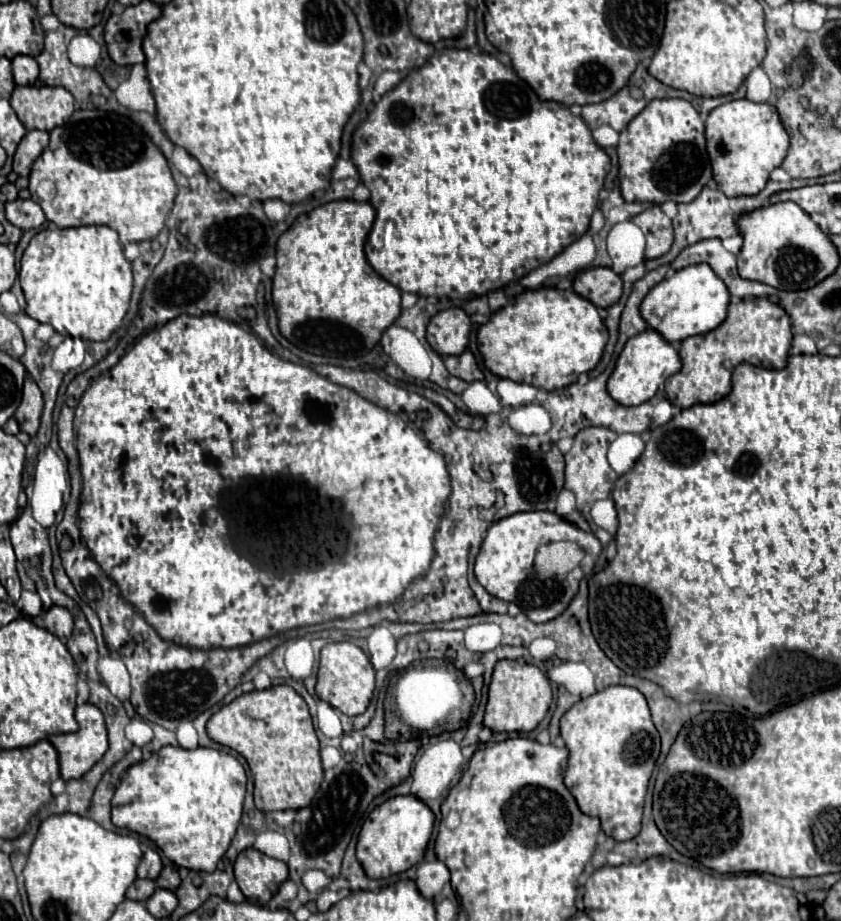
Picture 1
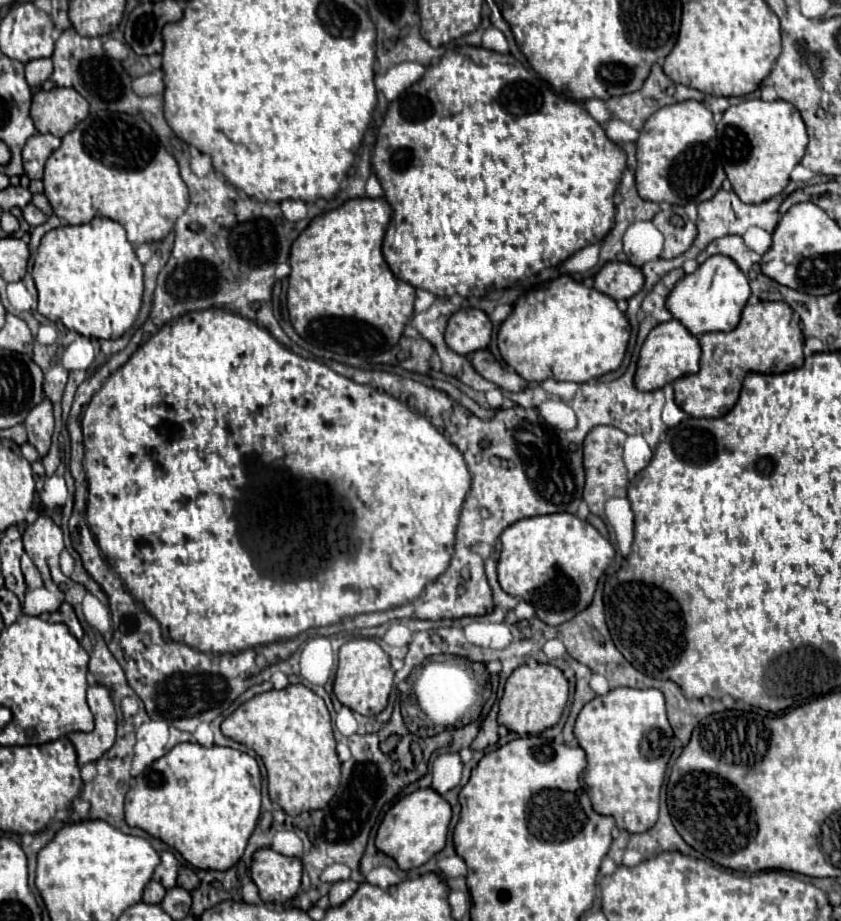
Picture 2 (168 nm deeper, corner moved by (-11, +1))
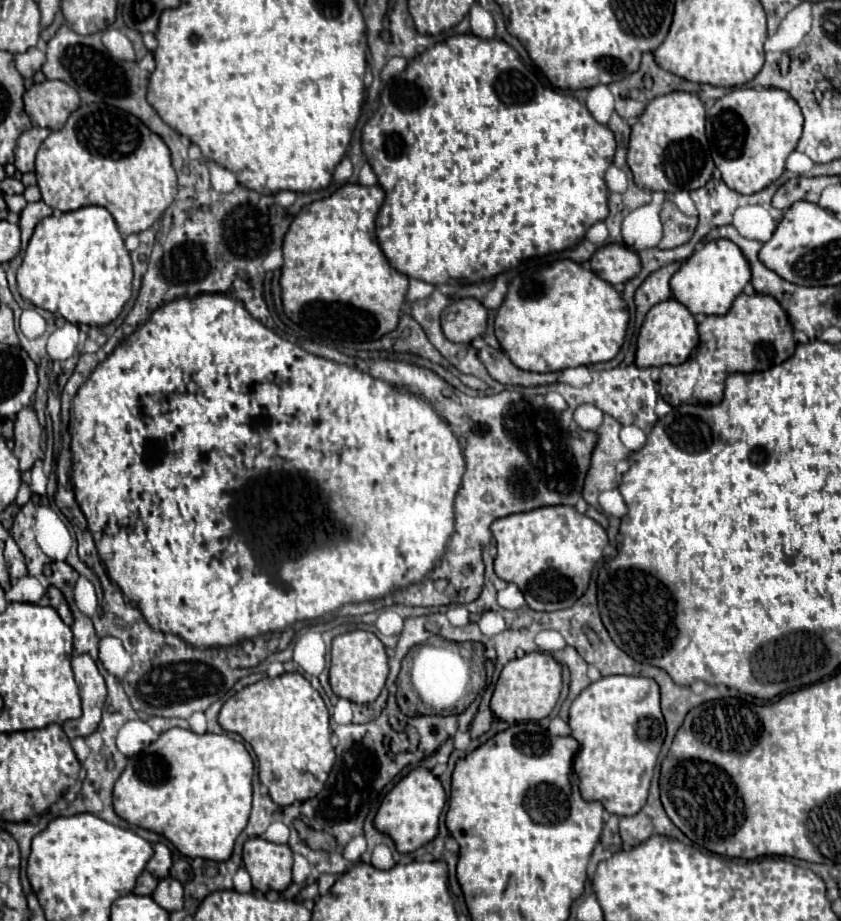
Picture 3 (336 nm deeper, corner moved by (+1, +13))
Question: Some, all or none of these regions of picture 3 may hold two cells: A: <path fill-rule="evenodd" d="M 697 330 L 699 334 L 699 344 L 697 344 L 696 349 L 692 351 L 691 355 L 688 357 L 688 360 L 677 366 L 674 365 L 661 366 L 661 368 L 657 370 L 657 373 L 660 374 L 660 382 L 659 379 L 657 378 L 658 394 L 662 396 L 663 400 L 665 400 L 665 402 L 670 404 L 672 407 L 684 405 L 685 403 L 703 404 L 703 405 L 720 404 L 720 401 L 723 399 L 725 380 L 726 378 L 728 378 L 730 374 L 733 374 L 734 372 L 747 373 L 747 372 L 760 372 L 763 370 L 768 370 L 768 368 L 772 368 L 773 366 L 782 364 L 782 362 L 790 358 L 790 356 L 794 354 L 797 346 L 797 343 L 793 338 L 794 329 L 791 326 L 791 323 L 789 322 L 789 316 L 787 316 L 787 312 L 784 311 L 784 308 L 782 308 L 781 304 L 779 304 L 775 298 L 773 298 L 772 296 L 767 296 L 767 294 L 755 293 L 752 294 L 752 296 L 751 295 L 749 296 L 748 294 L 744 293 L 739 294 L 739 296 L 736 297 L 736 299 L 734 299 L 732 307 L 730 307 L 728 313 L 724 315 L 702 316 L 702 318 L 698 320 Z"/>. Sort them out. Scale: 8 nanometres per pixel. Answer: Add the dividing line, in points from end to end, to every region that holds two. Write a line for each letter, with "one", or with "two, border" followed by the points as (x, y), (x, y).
A: one

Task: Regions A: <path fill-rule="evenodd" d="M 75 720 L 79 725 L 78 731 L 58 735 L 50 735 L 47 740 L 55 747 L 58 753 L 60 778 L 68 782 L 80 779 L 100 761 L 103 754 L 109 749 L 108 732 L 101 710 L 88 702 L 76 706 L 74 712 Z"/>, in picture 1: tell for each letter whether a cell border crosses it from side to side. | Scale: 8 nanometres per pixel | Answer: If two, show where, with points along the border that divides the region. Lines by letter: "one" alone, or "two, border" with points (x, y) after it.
A: one

